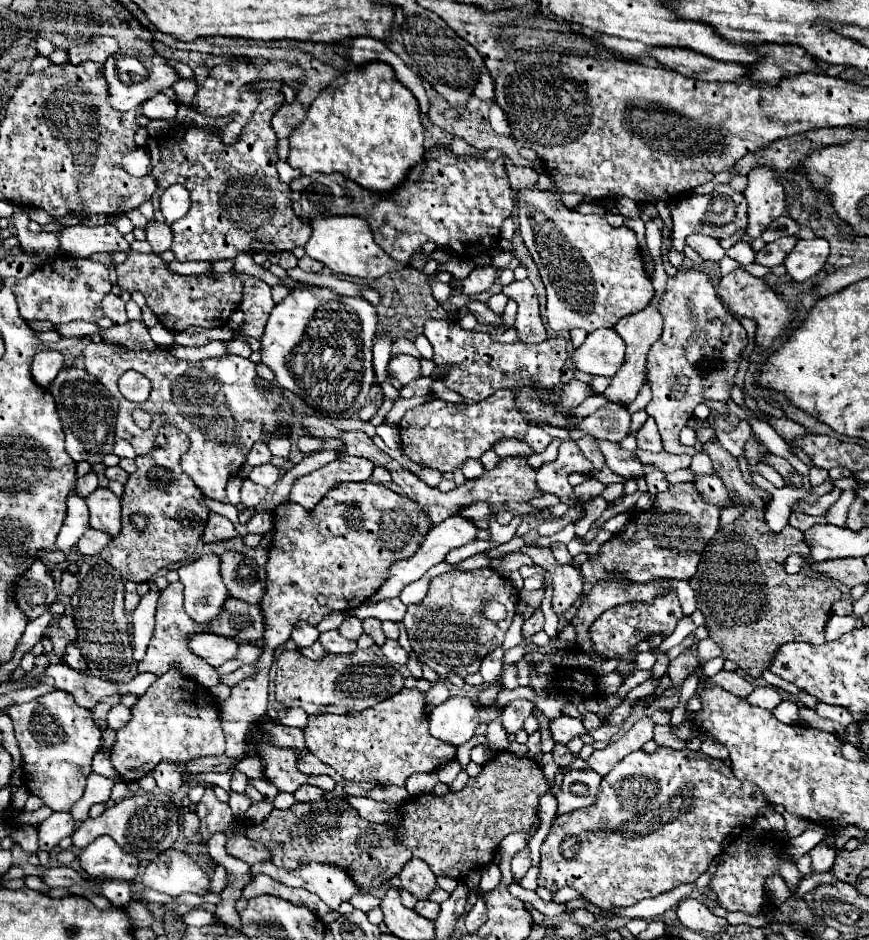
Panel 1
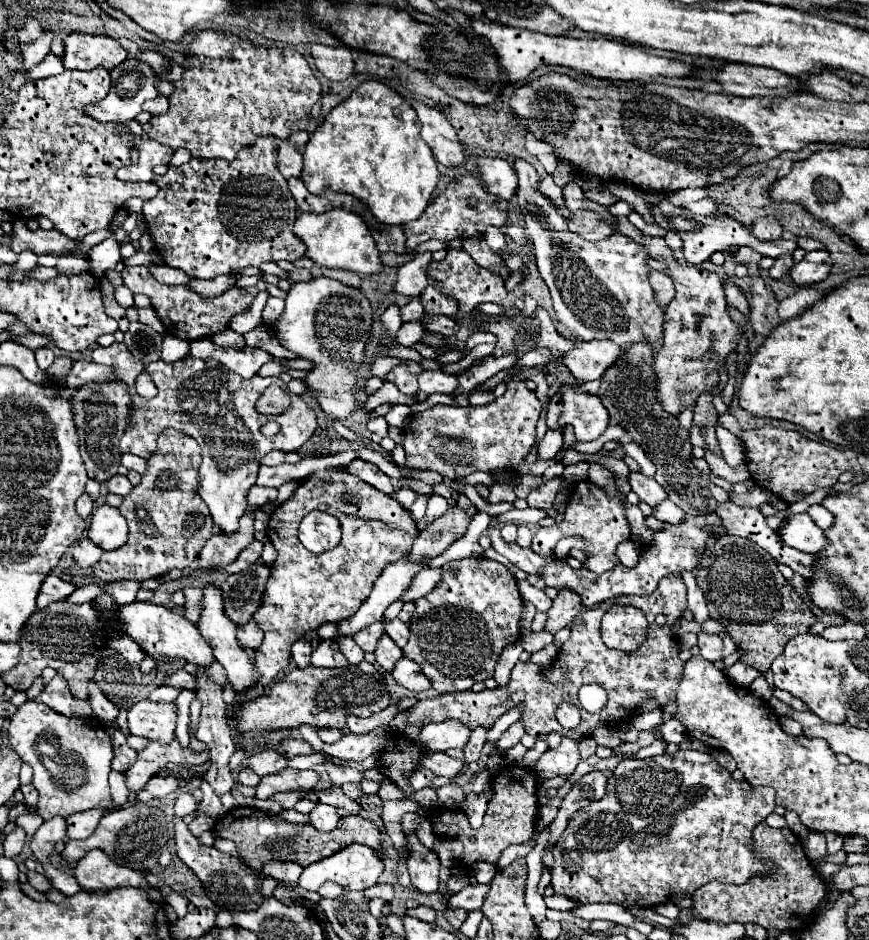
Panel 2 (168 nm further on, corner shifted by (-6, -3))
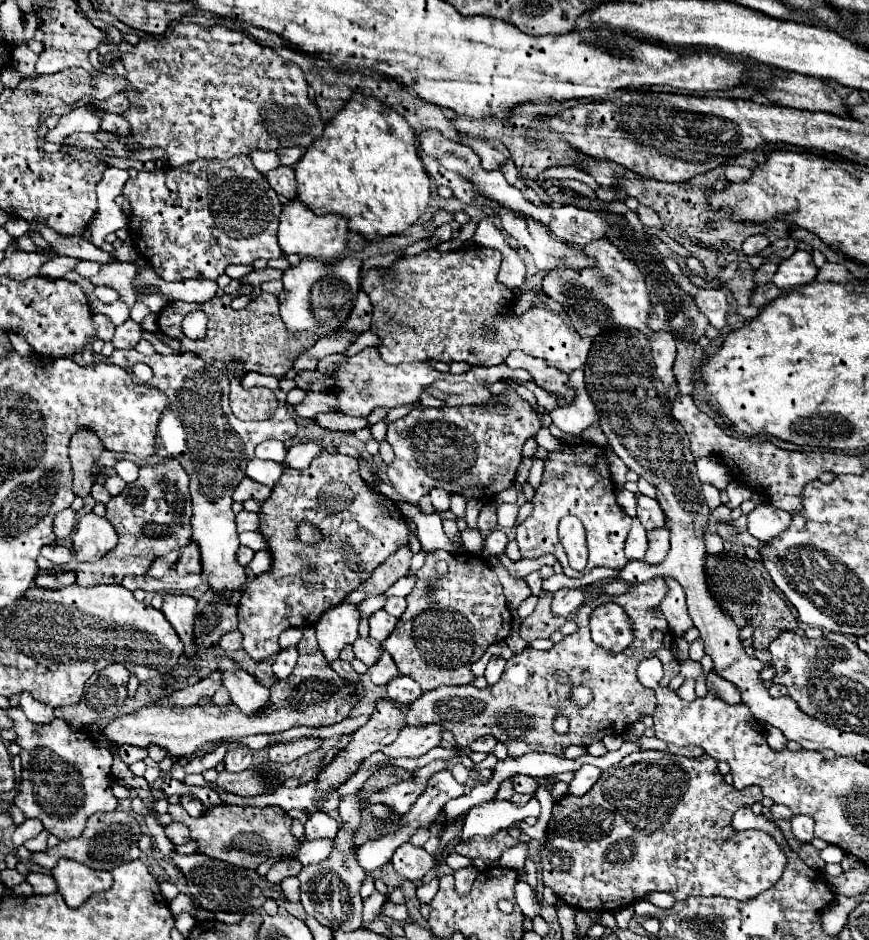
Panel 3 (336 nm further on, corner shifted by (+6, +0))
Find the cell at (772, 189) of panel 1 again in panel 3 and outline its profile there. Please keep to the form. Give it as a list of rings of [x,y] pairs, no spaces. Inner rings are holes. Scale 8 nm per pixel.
[[[752,235],[742,243],[742,251],[744,251],[744,255],[756,255],[762,249],[766,249],[768,245],[770,245],[770,241],[766,235]]]

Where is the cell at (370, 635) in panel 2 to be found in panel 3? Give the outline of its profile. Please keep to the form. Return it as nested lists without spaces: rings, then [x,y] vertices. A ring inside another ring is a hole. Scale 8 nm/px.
[[[358,637],[352,647],[354,647],[354,655],[356,655],[360,661],[364,661],[368,667],[370,667],[372,663],[376,663],[376,659],[378,659],[378,655],[380,655],[380,651],[382,651],[380,643],[378,643],[376,639],[372,639],[372,637]]]

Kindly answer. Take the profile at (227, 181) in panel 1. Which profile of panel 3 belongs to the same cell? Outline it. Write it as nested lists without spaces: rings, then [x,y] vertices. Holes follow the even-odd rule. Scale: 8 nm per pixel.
[[[238,155],[238,157],[232,157],[228,161],[198,159],[198,161],[182,165],[182,167],[162,167],[162,169],[156,169],[156,171],[142,171],[142,173],[138,173],[136,179],[128,179],[128,183],[124,185],[124,195],[128,197],[128,203],[130,203],[128,233],[130,233],[132,241],[136,243],[140,255],[150,261],[154,271],[164,281],[182,281],[182,279],[196,279],[196,277],[218,279],[230,263],[252,263],[256,259],[266,259],[268,261],[268,259],[280,259],[282,257],[282,249],[280,249],[278,239],[276,239],[276,229],[278,229],[278,217],[282,213],[282,203],[280,203],[276,191],[270,187],[268,179],[252,165],[250,155]]]

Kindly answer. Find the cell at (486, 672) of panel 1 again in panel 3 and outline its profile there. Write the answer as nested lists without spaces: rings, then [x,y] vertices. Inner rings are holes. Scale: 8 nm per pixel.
[[[492,657],[492,659],[490,659],[490,663],[488,663],[488,667],[486,667],[486,673],[484,673],[488,685],[498,683],[498,679],[500,679],[502,673],[504,673],[504,665],[506,665],[506,659],[504,659],[504,657]]]

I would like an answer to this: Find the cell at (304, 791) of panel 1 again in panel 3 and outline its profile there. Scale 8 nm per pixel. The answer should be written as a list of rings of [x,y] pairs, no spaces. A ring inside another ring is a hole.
[[[318,811],[318,813],[308,815],[306,829],[304,829],[304,835],[308,841],[320,839],[320,837],[334,837],[336,833],[338,833],[338,823],[328,813]]]

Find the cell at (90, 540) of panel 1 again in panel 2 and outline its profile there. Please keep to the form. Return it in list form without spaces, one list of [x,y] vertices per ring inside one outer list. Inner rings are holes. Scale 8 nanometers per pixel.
[[[88,538],[80,540],[72,548],[72,558],[80,568],[92,568],[100,560],[100,556],[102,556],[102,550],[98,546],[94,546]]]

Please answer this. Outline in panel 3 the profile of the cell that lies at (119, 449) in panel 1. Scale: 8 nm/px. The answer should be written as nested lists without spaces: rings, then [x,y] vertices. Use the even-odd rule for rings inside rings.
[[[126,459],[118,461],[114,469],[116,469],[116,473],[118,473],[126,483],[130,483],[132,479],[136,479],[136,477],[138,477],[138,465],[136,465],[136,463],[132,463],[132,461],[126,461]]]

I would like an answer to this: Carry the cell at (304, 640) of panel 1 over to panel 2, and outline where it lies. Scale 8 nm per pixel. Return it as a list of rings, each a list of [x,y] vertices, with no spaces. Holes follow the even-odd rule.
[[[298,640],[292,644],[292,660],[296,662],[298,668],[310,666],[310,654],[312,654],[312,644],[306,640]]]

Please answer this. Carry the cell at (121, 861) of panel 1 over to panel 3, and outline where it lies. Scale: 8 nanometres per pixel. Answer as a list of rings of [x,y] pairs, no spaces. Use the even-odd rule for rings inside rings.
[[[60,859],[52,869],[52,875],[58,883],[58,893],[70,907],[78,907],[94,893],[102,893],[112,887],[112,875],[108,871],[90,869],[72,859]]]

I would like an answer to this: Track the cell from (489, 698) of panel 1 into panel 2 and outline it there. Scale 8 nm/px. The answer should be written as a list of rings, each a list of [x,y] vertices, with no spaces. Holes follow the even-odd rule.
[[[668,574],[666,578],[662,578],[662,582],[658,584],[658,588],[654,590],[654,594],[650,596],[620,596],[614,598],[606,604],[600,604],[596,608],[590,610],[582,610],[578,614],[578,618],[574,618],[572,622],[572,636],[568,642],[562,644],[556,660],[548,666],[540,666],[534,664],[530,660],[526,662],[518,662],[512,670],[512,678],[506,686],[498,686],[494,690],[482,690],[482,692],[458,692],[458,694],[442,694],[436,698],[428,698],[428,700],[418,700],[410,710],[408,710],[408,724],[430,724],[430,722],[444,722],[444,720],[458,720],[464,726],[468,726],[470,730],[482,726],[482,728],[492,728],[494,722],[508,710],[522,706],[522,724],[526,734],[544,740],[550,732],[558,732],[560,736],[568,736],[574,734],[572,738],[588,738],[592,736],[592,732],[600,726],[608,726],[608,728],[616,728],[618,724],[626,724],[630,722],[632,714],[638,708],[642,708],[646,704],[646,700],[656,700],[660,710],[674,702],[676,698],[676,688],[682,680],[682,670],[684,670],[684,662],[678,658],[678,640],[672,632],[672,624],[682,616],[686,608],[686,586],[682,582],[682,578],[678,574]],[[612,604],[630,604],[634,608],[640,608],[646,618],[648,618],[648,638],[646,644],[642,648],[638,648],[634,654],[624,654],[620,650],[610,650],[606,648],[606,644],[600,638],[600,620],[604,616],[604,612],[612,606]],[[582,684],[602,684],[608,692],[608,704],[604,712],[598,714],[590,714],[590,712],[582,712],[582,726],[576,730],[564,730],[554,712],[556,708],[566,700],[572,704],[578,704],[578,690]]]

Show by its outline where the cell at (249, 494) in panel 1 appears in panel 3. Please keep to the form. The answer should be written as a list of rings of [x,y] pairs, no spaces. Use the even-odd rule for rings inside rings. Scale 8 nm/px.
[[[244,477],[242,481],[240,481],[240,485],[236,487],[236,491],[234,491],[234,501],[240,501],[240,503],[244,503],[246,499],[258,499],[258,501],[266,501],[268,497],[270,497],[270,487],[266,487],[266,485],[262,485],[262,483],[256,483],[256,481],[252,481],[250,477]]]

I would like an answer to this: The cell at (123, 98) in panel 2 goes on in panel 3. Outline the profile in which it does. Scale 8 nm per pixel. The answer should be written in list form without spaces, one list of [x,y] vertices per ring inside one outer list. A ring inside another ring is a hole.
[[[94,103],[74,107],[70,113],[60,117],[58,125],[52,131],[48,131],[48,141],[62,145],[64,137],[68,137],[72,133],[98,133],[100,119],[102,117]]]

